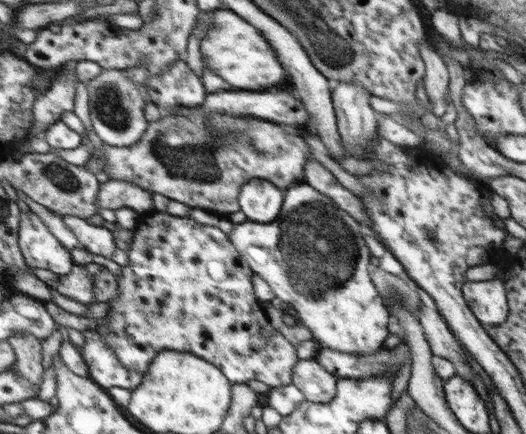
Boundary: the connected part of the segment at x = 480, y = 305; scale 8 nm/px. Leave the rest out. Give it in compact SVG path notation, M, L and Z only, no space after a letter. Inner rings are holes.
M500 266L500 270L502 272L498 272L492 279L465 283L463 287L464 296L468 301L469 307L484 326L500 326L501 323L506 322L506 317L508 317L506 287L505 280L503 279L505 268Z

